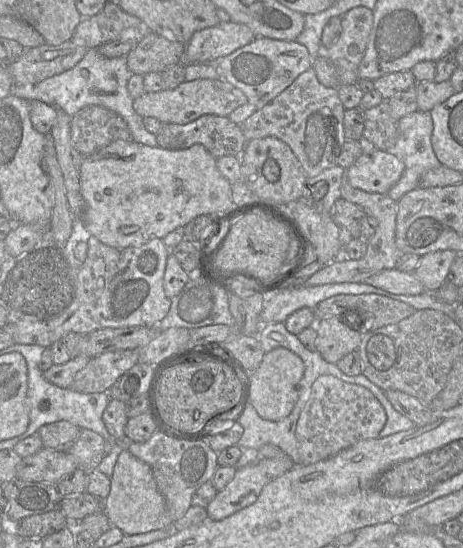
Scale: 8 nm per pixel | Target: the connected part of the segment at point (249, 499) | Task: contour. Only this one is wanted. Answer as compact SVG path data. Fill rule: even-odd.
M257 462L236 469L234 478L206 507L208 519L219 521L252 505L270 480Z

